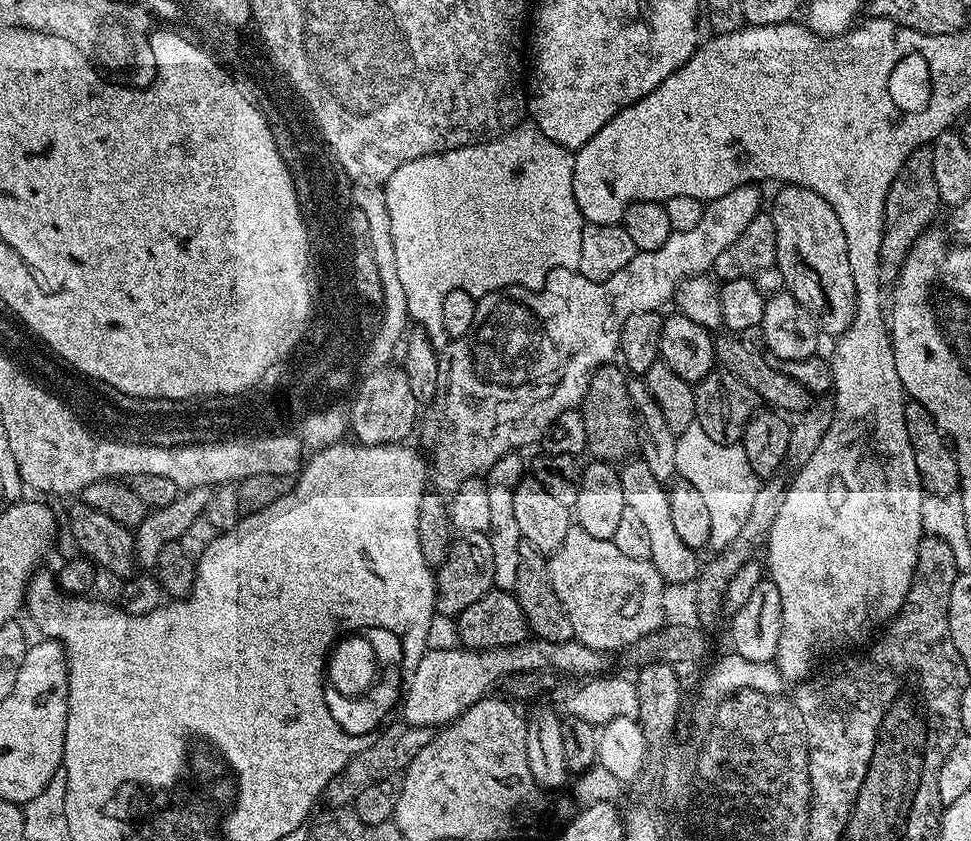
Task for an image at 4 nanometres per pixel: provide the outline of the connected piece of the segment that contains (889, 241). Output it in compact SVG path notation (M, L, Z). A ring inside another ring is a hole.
M931 147L918 148L912 153L906 164L907 176L908 184L903 184L903 179L900 178L892 183L892 190L888 194L888 205L884 209L884 233L880 247L880 278L884 282L895 281L899 276L905 258L917 237L931 225L928 223L936 216L937 205L928 204L934 200L936 191L936 184L932 181Z

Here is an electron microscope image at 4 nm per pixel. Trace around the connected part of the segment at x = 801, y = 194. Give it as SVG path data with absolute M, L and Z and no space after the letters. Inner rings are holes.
M790 184L779 189L776 201L770 207L770 215L774 222L774 230L778 234L778 250L775 265L780 268L785 289L791 290L796 299L812 319L816 327L829 338L835 338L848 329L854 318L856 299L854 298L854 277L850 274L850 257L846 254L846 234L842 234L842 222L838 222L838 214L814 190L799 188Z

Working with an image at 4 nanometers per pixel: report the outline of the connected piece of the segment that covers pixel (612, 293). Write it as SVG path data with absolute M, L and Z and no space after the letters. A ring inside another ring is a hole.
M747 184L746 186L738 186L738 190L730 190L730 194L722 194L722 198L714 198L707 201L701 220L692 229L673 232L670 238L659 241L655 246L649 247L648 251L637 252L629 264L622 266L622 270L618 270L618 274L614 274L605 280L591 280L574 268L555 268L548 276L547 284L539 290L518 287L500 288L496 292L487 292L485 296L479 297L476 301L476 313L474 314L474 322L470 326L470 330L466 330L464 336L449 339L439 353L438 390L431 401L431 404L433 404L432 409L428 412L428 417L425 420L423 417L422 420L425 444L423 444L423 447L425 449L427 449L426 447L432 448L432 456L430 455L430 480L434 488L437 488L440 492L452 494L467 479L483 477L490 470L490 466L494 466L494 462L498 462L498 458L502 458L507 452L524 450L527 444L532 444L535 440L536 443L543 441L552 421L558 418L563 411L575 409L583 401L590 378L595 374L596 369L604 364L611 364L617 359L619 335L622 334L623 323L631 315L663 309L663 304L668 299L669 303L677 295L680 284L688 276L702 276L712 272L712 267L718 258L718 254L722 254L722 250L726 250L726 246L730 242L734 242L734 238L738 238L738 234L742 234L742 229L761 212L760 190L757 185Z

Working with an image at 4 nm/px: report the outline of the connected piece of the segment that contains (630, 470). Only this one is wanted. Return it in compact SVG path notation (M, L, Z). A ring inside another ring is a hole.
M629 458L619 465L620 481L622 482L622 498L625 505L634 507L643 525L647 527L651 541L651 562L660 571L660 576L668 584L695 581L701 567L696 561L697 549L686 546L678 533L674 531L674 522L670 518L670 502L665 485L654 478L650 467L641 458Z

